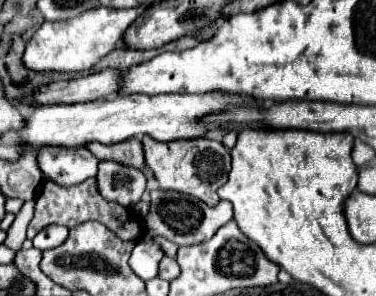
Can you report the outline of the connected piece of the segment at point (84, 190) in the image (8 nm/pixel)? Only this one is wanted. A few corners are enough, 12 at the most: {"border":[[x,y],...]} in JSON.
{"border":[[97,180],[45,182],[27,228],[105,224],[123,242],[143,234],[133,208],[105,200]]}

